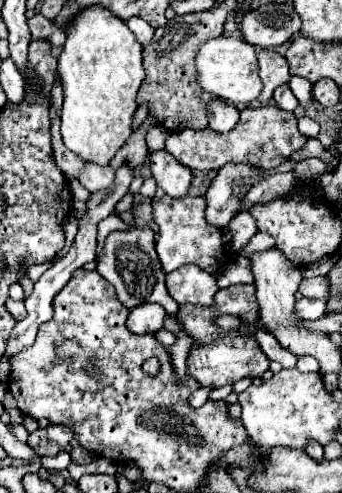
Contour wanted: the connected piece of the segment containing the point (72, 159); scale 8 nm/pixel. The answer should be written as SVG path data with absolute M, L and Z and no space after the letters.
M50 108L50 112L52 112L52 148L54 148L56 164L68 180L74 180L74 178L78 178L80 170L84 168L84 162L74 152L68 152L68 148L64 146L62 134L60 134L60 118L54 108Z

